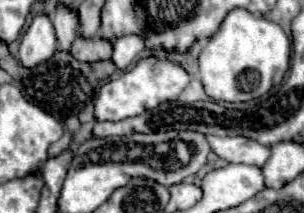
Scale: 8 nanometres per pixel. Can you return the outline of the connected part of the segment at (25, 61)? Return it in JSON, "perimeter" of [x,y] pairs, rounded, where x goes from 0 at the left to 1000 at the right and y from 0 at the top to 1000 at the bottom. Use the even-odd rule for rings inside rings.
{"perimeter":[[[115,75],[82,150],[63,225],[63,300],[76,319],[115,319],[141,282],[161,282],[188,244],[188,188],[174,113],[155,75]]]}

